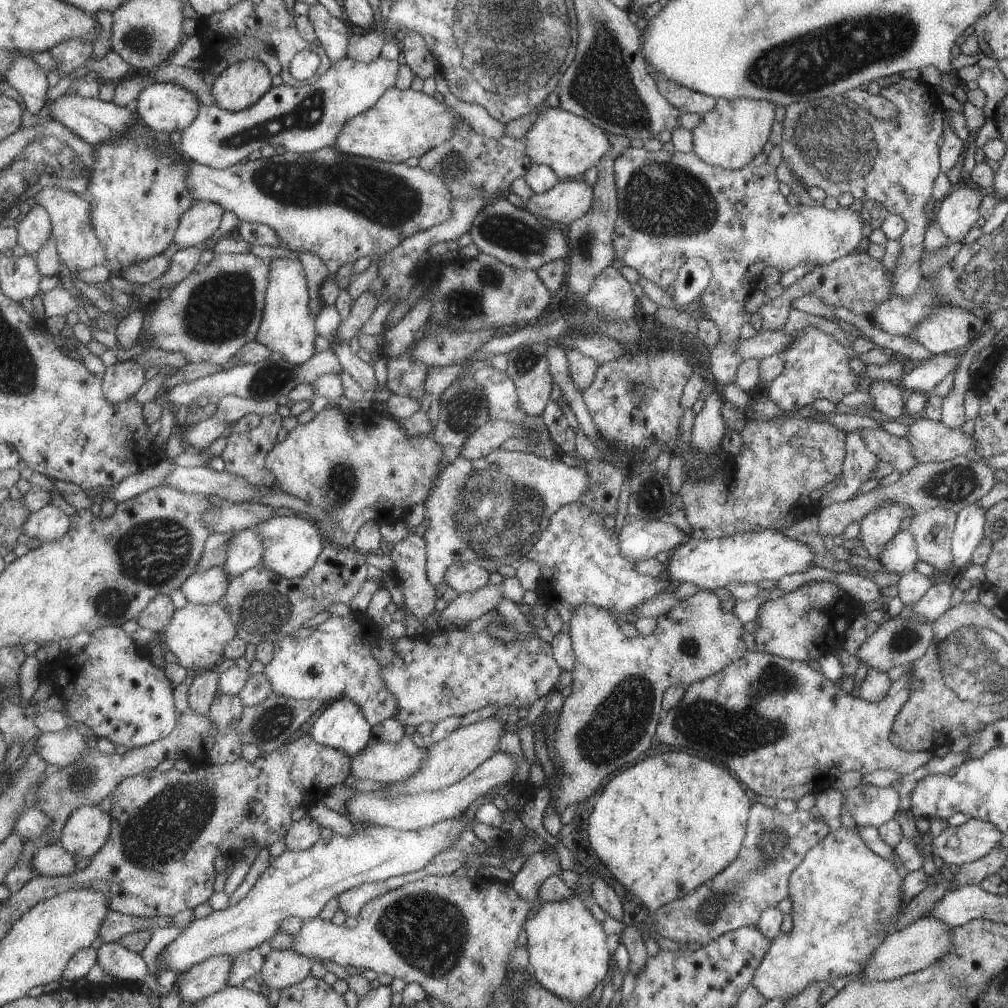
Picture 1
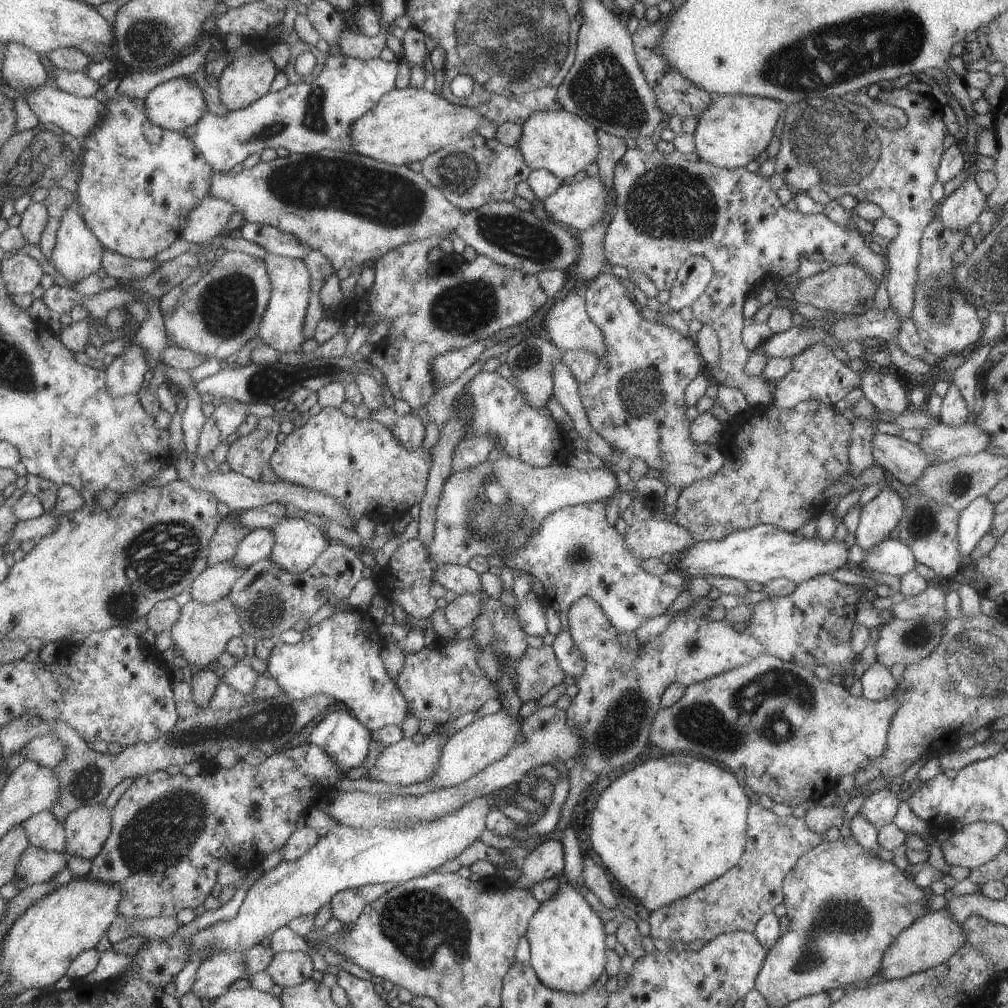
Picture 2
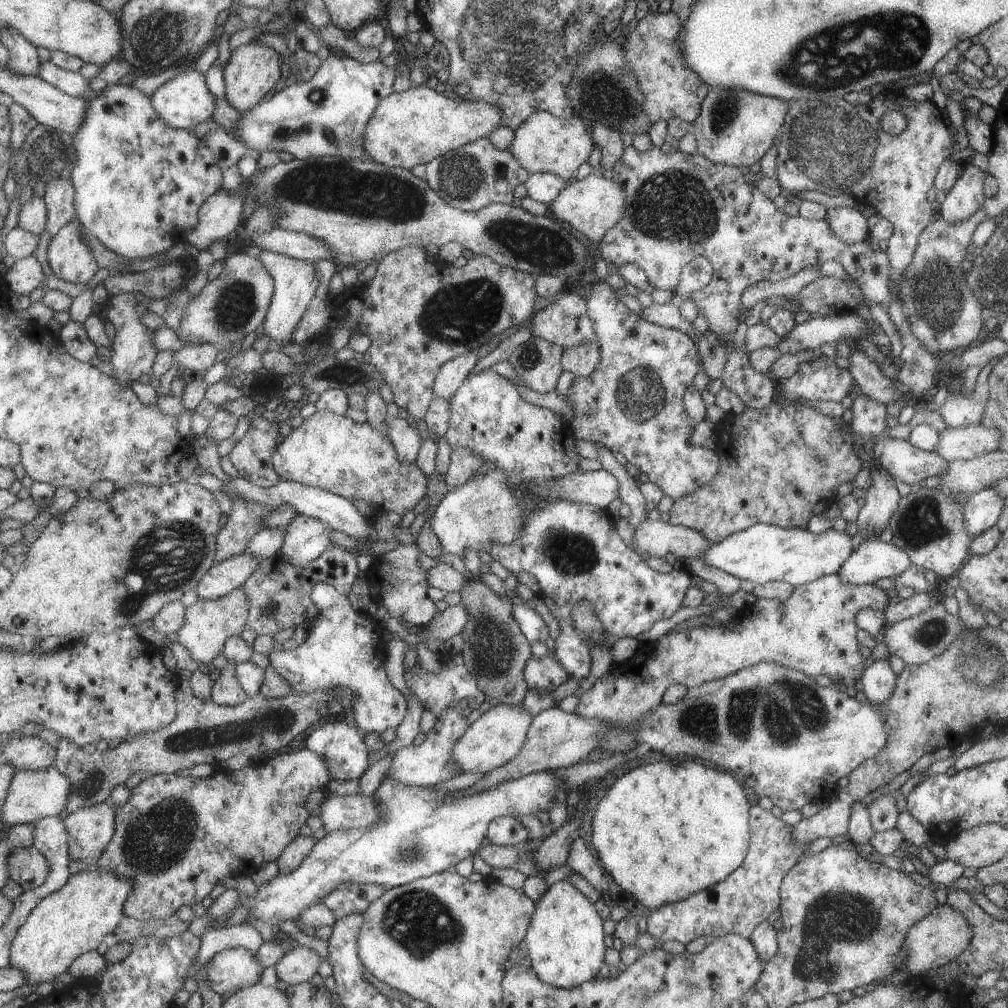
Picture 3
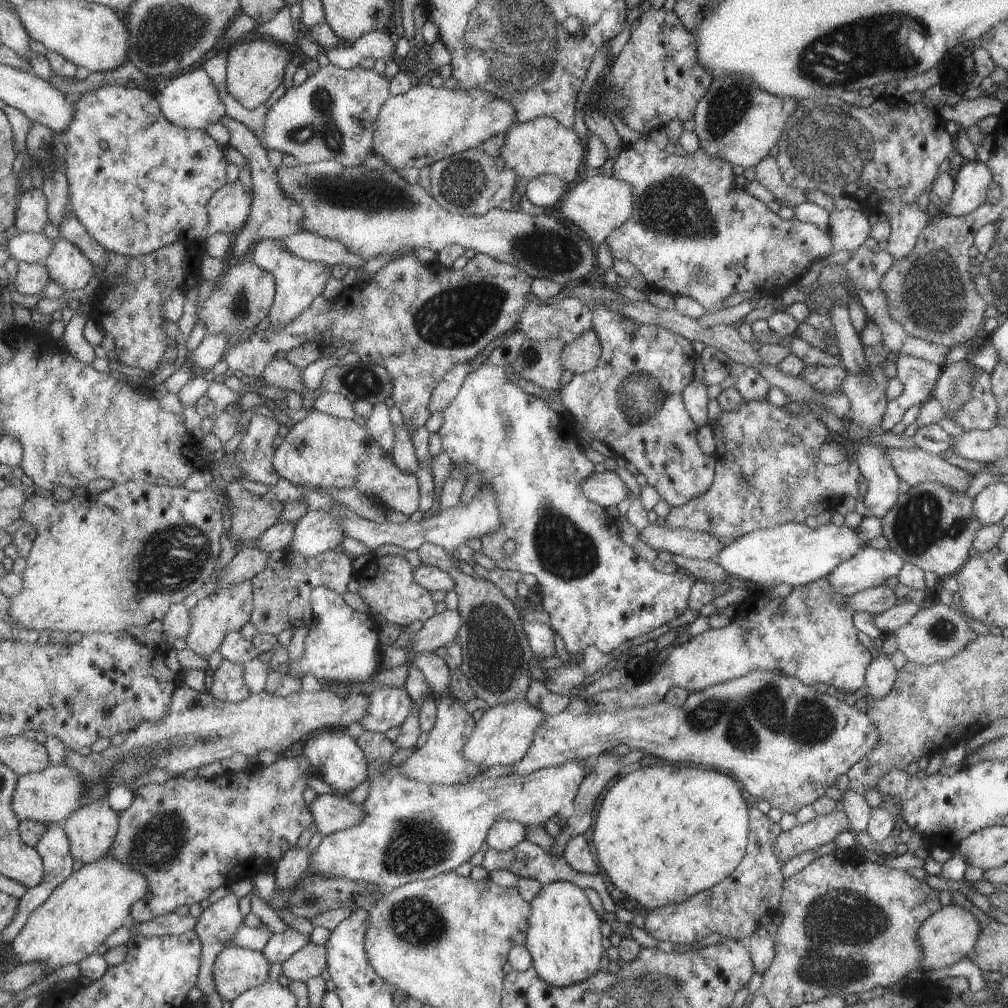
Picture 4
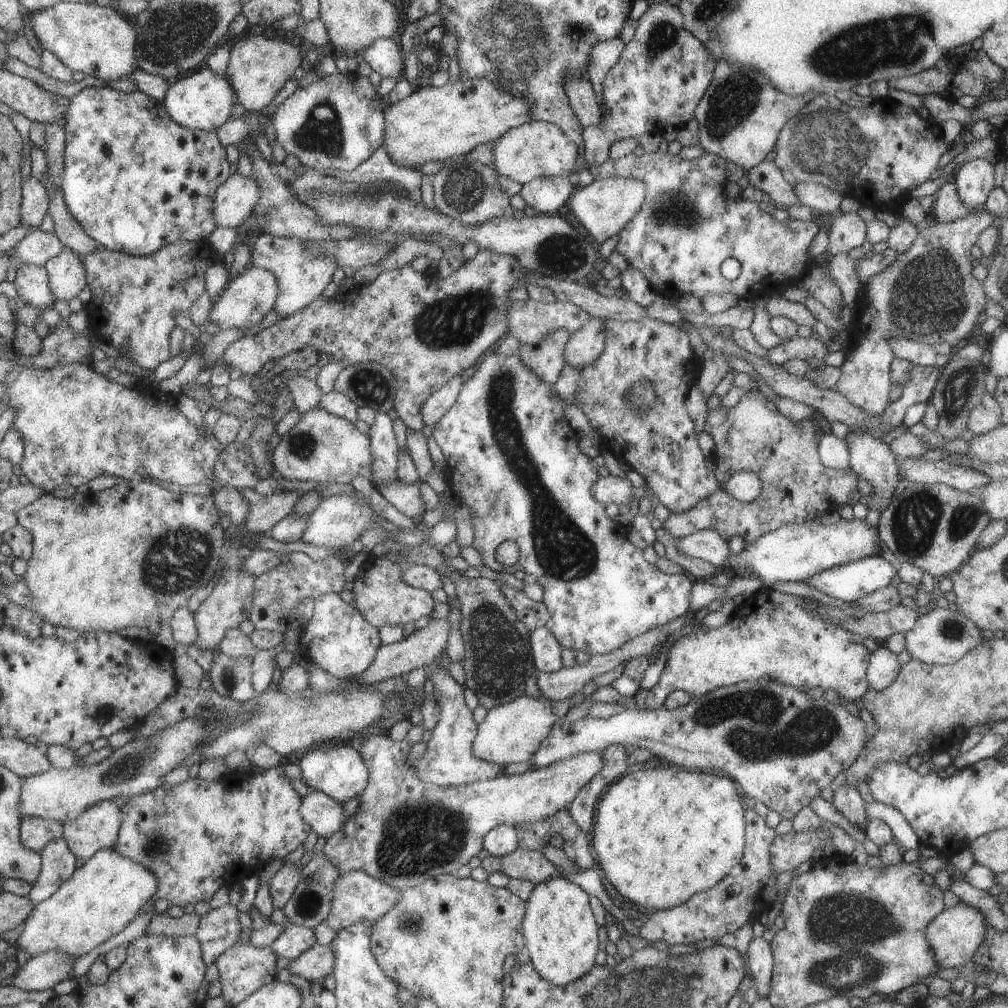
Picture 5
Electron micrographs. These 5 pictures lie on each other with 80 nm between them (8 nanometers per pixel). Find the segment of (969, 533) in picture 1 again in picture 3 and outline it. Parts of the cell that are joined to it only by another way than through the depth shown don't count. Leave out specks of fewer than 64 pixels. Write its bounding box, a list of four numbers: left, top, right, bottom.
[963,487,1004,538]

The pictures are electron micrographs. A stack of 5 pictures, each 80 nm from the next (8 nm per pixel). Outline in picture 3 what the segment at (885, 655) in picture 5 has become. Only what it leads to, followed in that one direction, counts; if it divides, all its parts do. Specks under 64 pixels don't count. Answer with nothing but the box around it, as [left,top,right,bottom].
[858,659,897,704]

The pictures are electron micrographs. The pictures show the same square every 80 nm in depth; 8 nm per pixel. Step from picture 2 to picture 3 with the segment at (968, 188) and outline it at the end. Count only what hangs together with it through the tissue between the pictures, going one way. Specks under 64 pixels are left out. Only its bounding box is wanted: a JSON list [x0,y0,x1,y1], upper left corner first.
[939,165,985,223]

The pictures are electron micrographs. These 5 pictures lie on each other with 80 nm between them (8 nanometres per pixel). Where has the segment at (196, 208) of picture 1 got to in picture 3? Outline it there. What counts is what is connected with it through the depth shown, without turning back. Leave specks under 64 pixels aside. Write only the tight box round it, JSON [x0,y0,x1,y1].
[186,190,244,250]

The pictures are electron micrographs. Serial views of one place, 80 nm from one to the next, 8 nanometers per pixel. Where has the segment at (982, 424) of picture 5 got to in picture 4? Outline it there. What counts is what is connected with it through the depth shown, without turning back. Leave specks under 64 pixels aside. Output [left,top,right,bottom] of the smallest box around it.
[951,372,995,430]

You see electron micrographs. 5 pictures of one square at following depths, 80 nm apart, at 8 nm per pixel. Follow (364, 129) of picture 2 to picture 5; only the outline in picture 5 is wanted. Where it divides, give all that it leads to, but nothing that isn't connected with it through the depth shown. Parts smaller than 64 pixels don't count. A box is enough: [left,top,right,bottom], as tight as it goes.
[384,77,530,169]

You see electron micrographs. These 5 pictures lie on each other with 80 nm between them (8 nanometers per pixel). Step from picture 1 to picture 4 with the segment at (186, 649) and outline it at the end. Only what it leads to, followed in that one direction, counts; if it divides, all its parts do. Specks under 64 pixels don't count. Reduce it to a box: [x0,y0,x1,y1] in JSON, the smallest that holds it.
[184,580,253,659]

